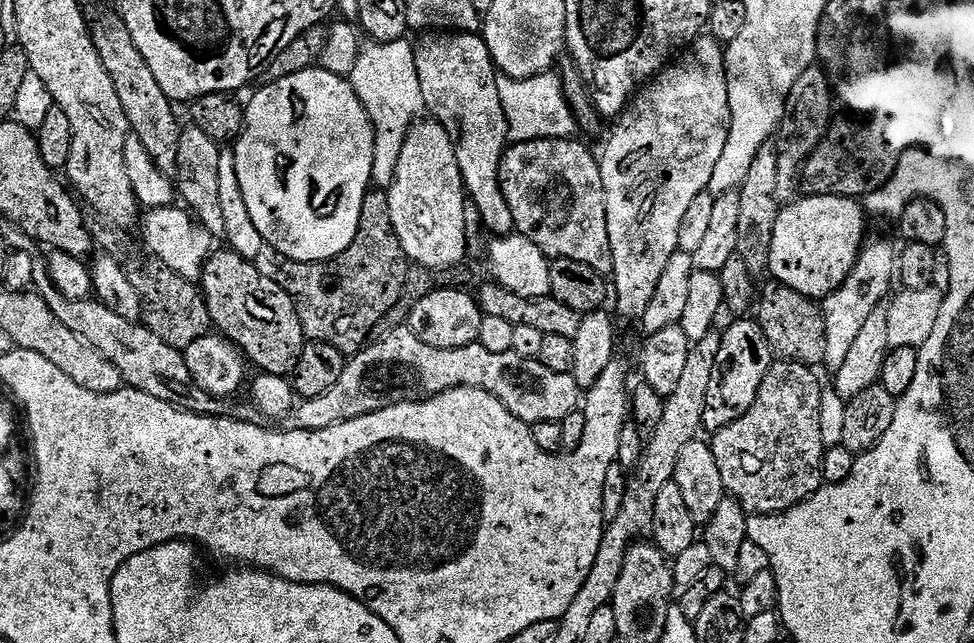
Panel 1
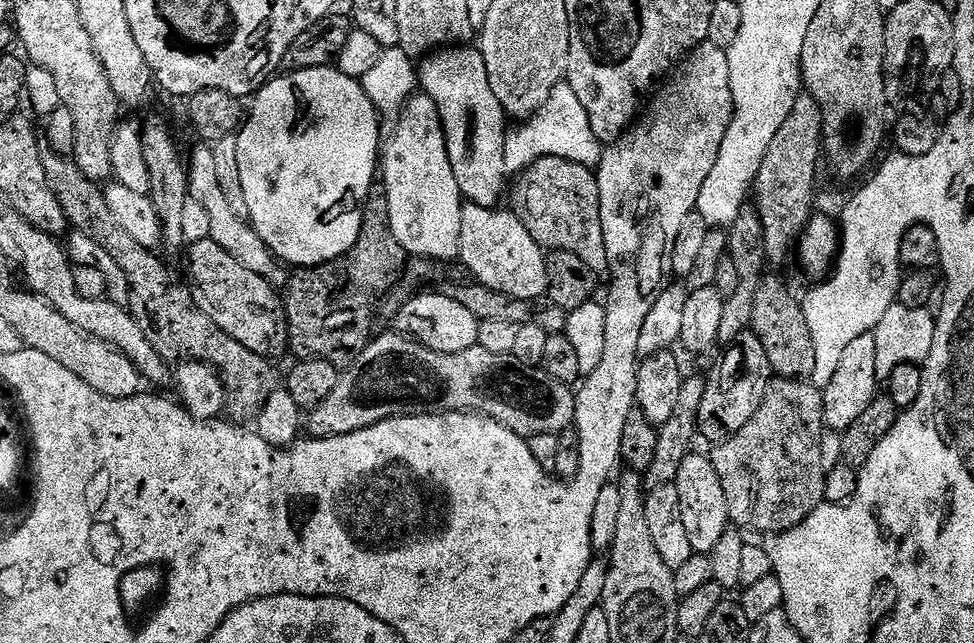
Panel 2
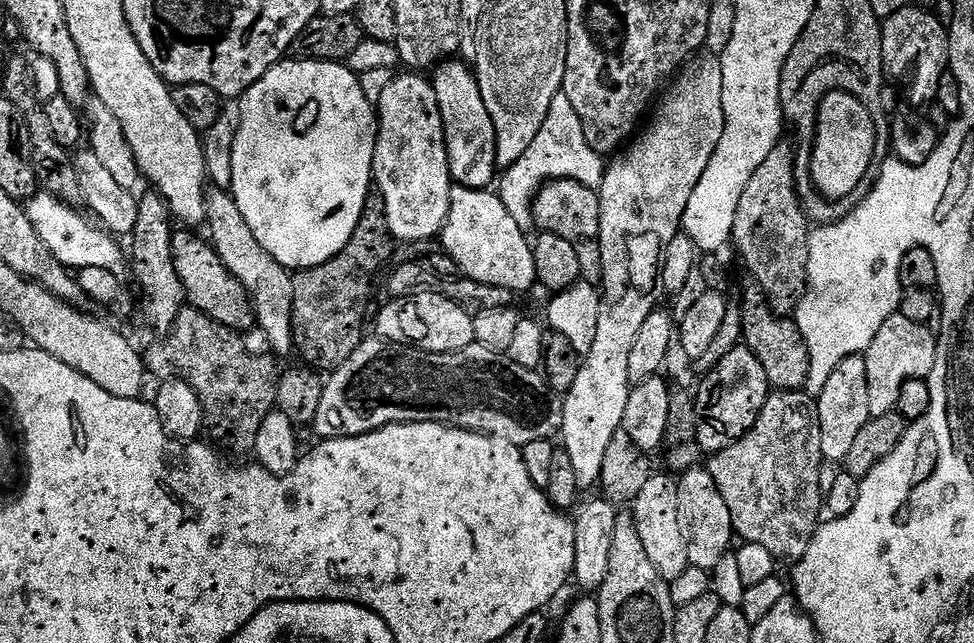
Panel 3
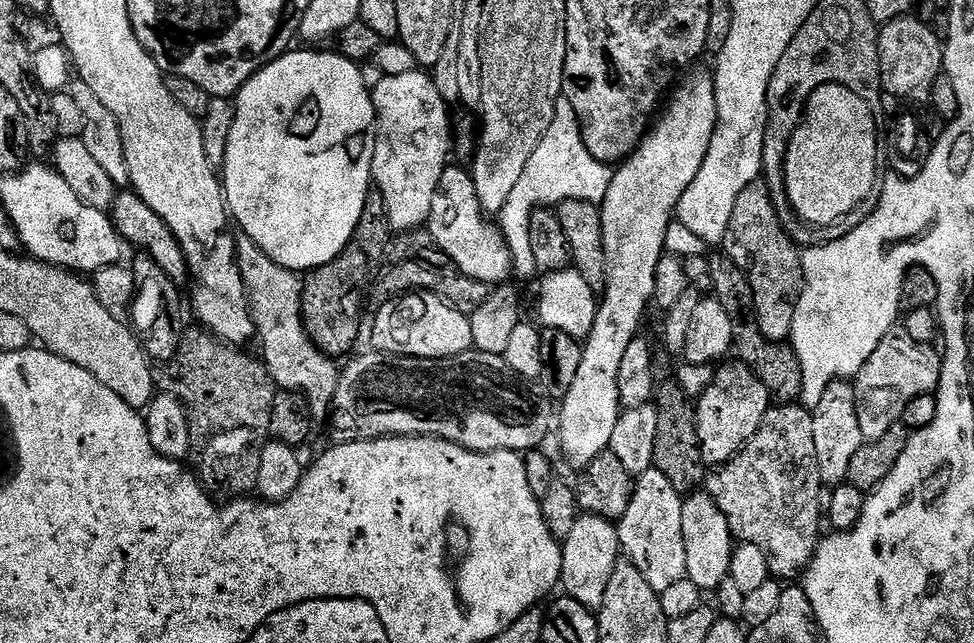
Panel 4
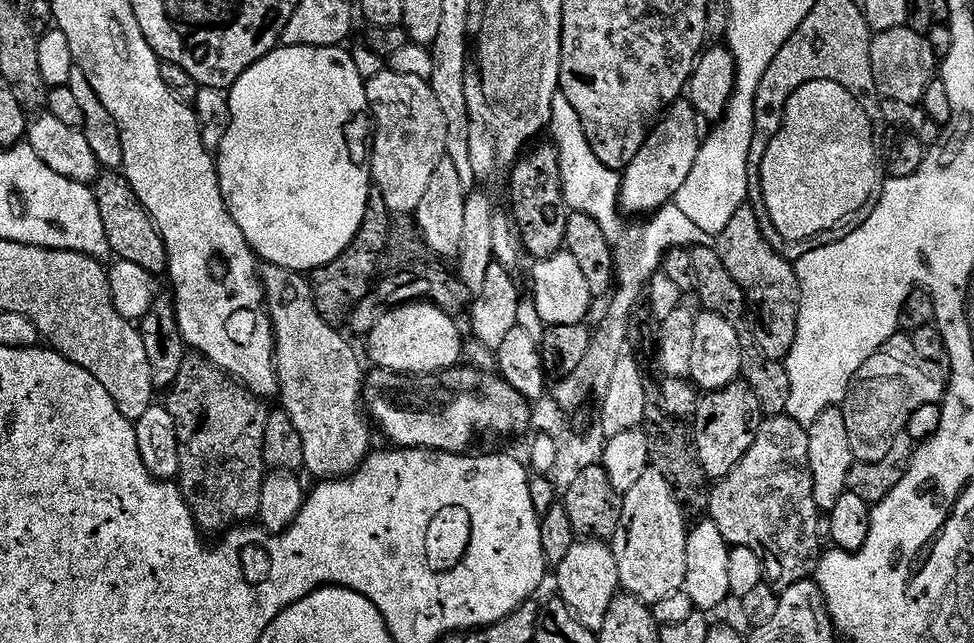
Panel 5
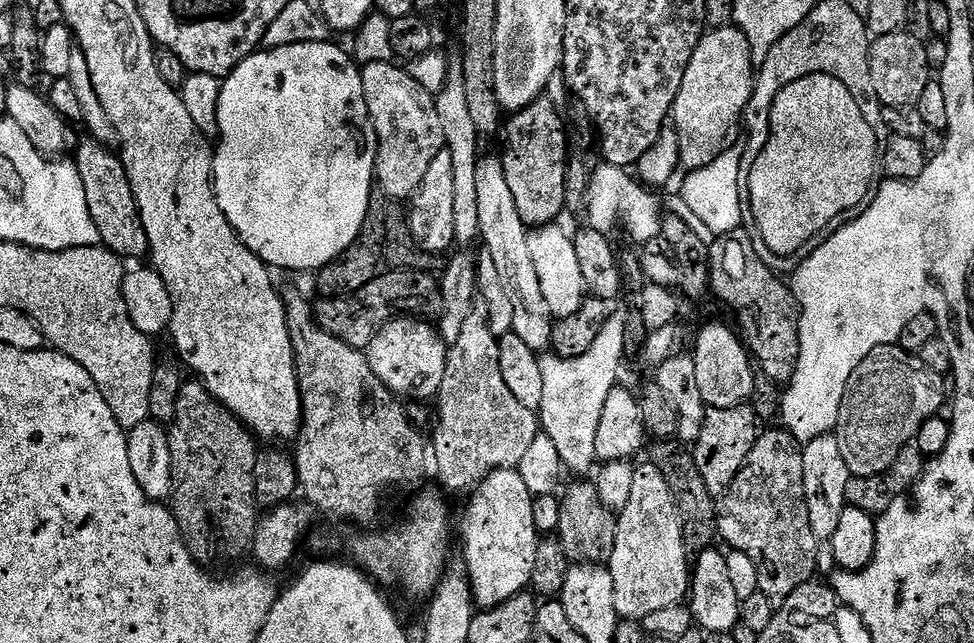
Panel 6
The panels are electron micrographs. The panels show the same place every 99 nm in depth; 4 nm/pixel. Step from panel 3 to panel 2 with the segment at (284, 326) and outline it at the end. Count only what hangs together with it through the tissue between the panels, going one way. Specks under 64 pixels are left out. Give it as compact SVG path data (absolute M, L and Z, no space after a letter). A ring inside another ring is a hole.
M197 143L197 148L192 153L187 153L186 167L188 169L188 194L193 205L196 204L204 211L204 220L208 223L207 239L218 242L230 258L238 258L246 270L250 270L255 276L272 278L278 267L278 261L273 256L272 251L262 242L262 238L251 223L243 215L236 213L230 207L230 202L226 202L226 194L222 191L222 186L218 186L218 174L214 163L214 154L207 143Z

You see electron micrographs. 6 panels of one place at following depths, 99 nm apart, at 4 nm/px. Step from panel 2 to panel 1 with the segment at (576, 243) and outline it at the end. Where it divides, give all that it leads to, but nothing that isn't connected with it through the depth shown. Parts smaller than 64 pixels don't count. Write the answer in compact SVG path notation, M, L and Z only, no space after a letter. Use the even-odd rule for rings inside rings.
M579 139L566 140L521 140L505 148L504 157L500 163L500 189L506 198L506 206L510 206L510 214L514 214L516 223L515 231L525 236L538 250L542 250L545 256L552 260L569 260L570 262L582 262L582 266L590 266L595 272L608 274L612 271L612 255L610 254L610 234L606 230L606 202L602 190L602 174L600 173L600 161L584 144L579 144Z

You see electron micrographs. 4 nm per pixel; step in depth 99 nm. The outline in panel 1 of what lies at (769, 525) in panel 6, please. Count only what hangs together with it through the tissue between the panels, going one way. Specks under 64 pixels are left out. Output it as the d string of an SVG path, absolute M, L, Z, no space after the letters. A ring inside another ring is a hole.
M792 360L774 362L766 374L766 378L762 378L762 386L754 398L754 406L750 406L750 410L746 410L746 414L742 414L742 418L738 418L738 422L730 422L730 426L726 426L721 432L717 432L711 437L712 453L714 459L718 462L718 471L722 473L724 491L731 499L737 500L742 506L742 510L748 513L749 516L777 516L780 512L798 506L803 500L809 500L824 484L822 462L824 461L826 447L822 442L821 427L819 425L819 400L822 385L816 381L816 376L812 372L815 371L809 365L796 364Z

